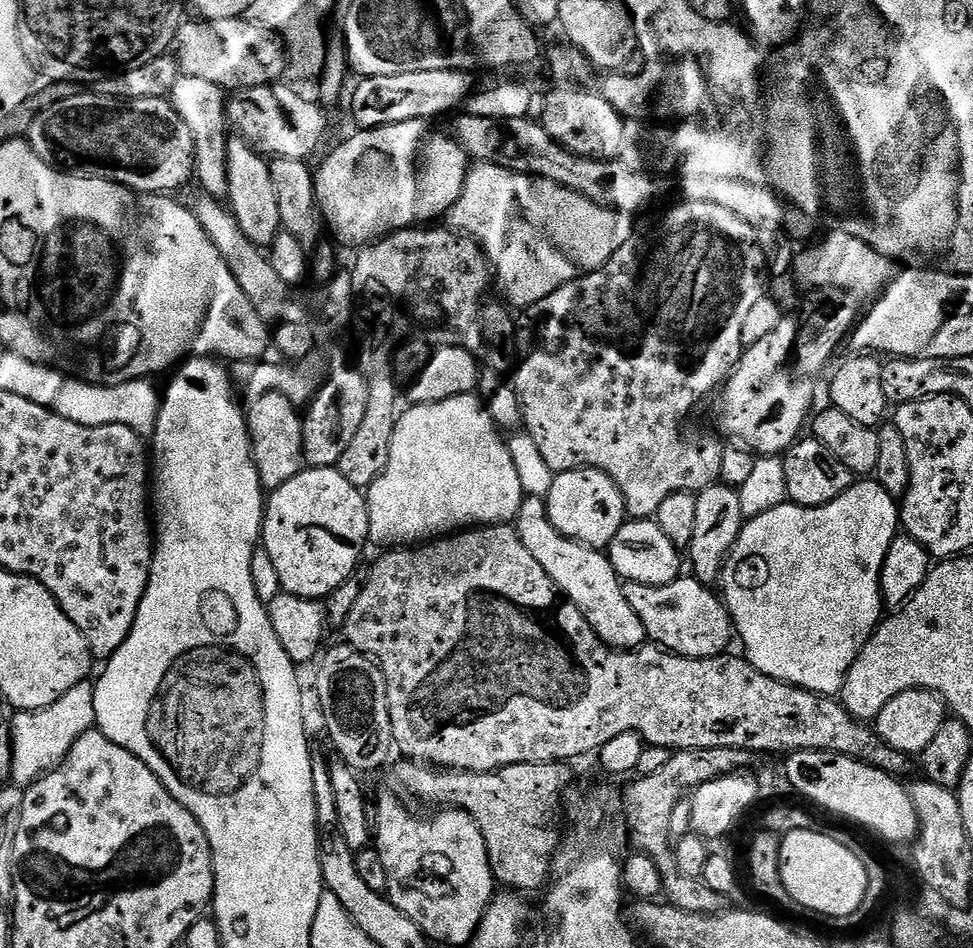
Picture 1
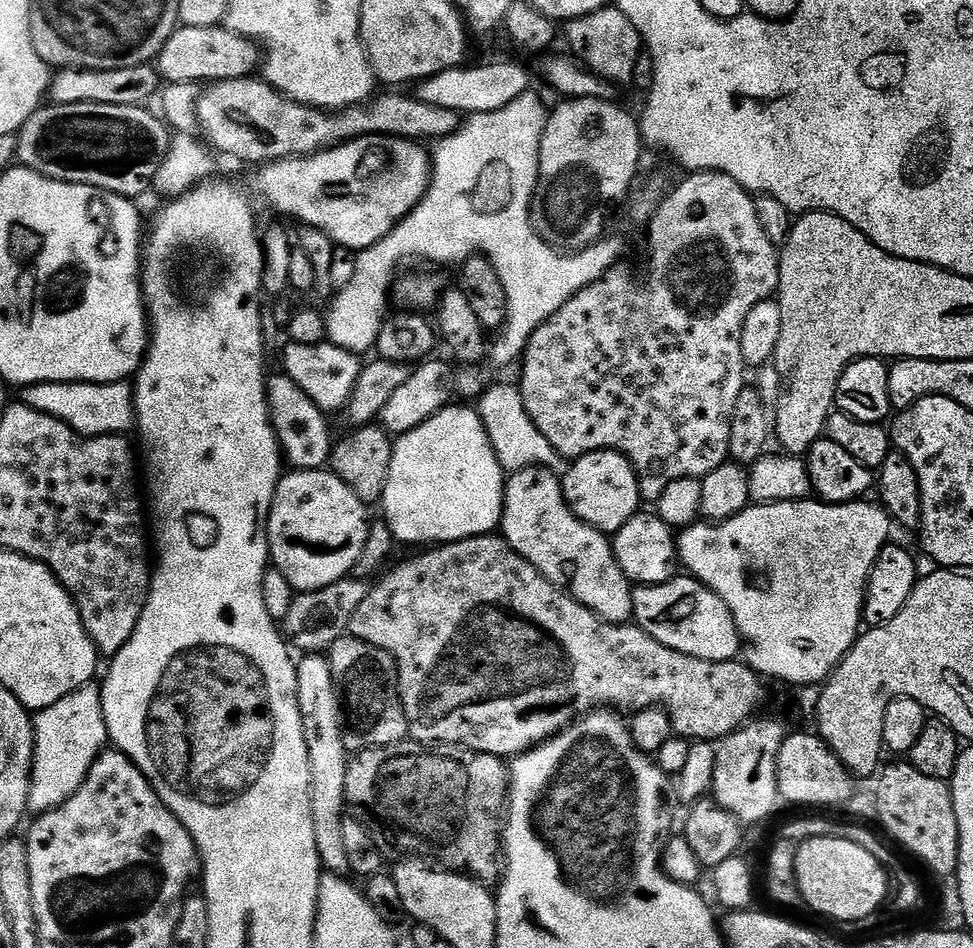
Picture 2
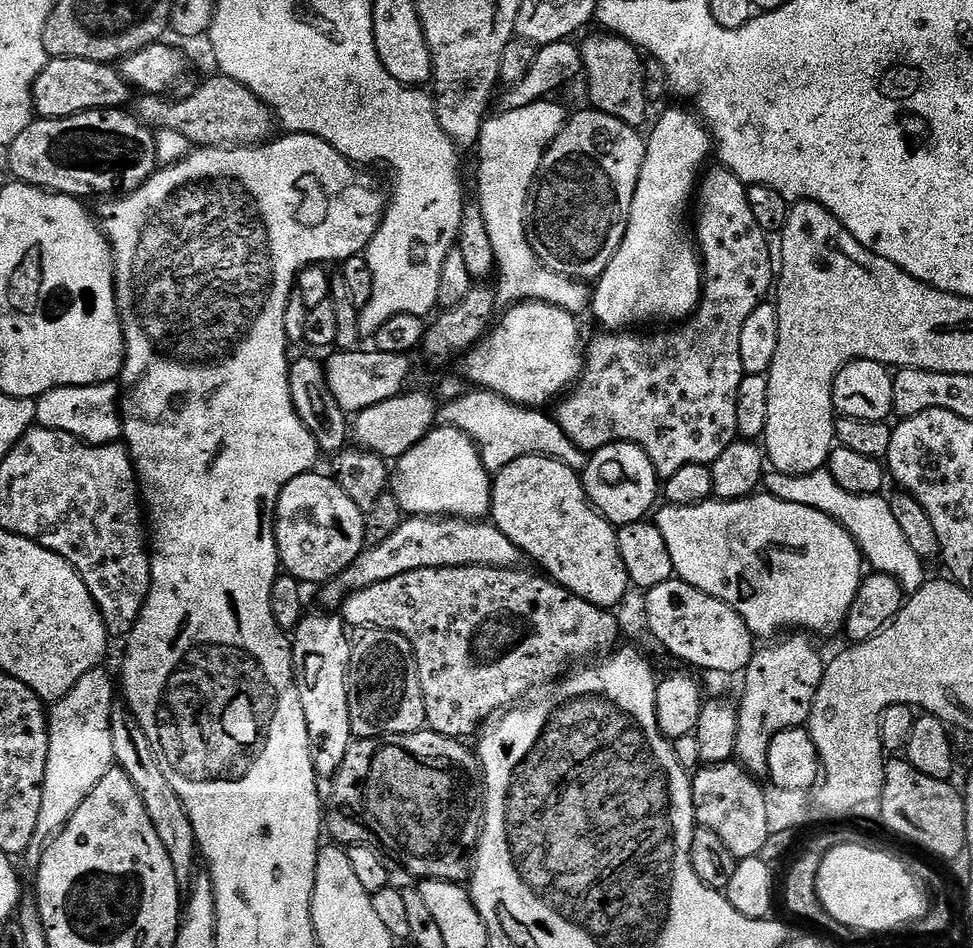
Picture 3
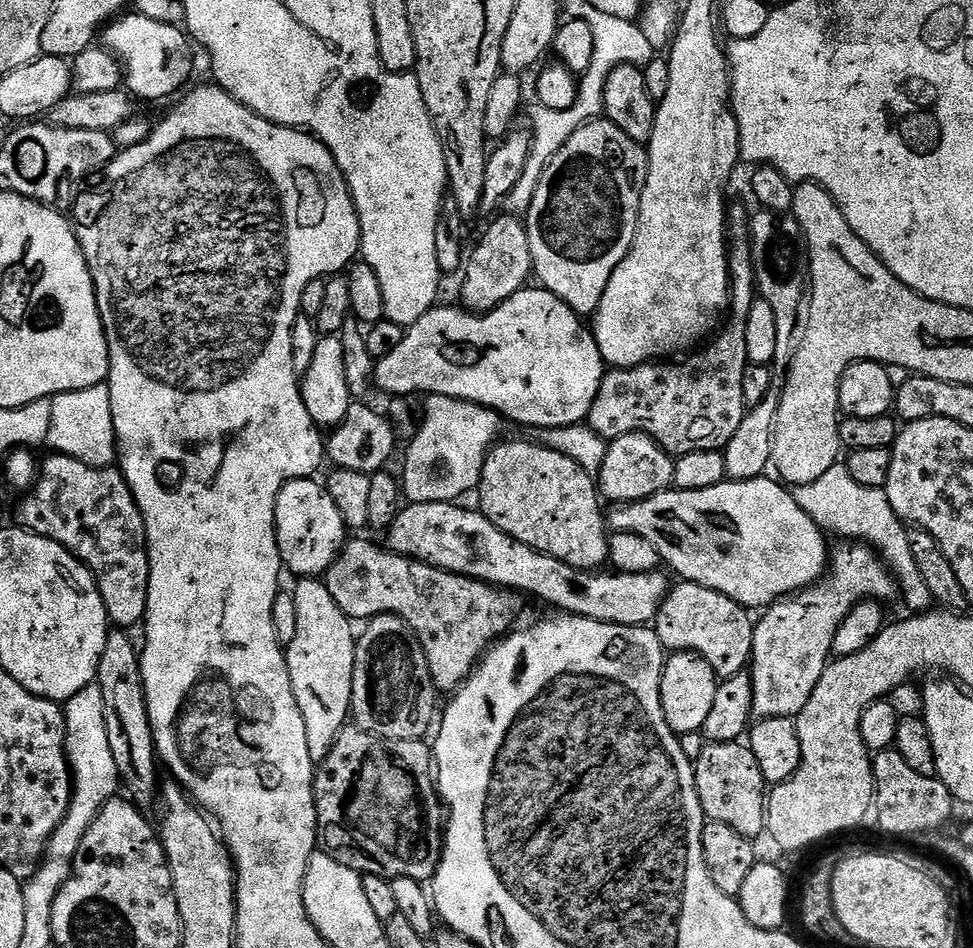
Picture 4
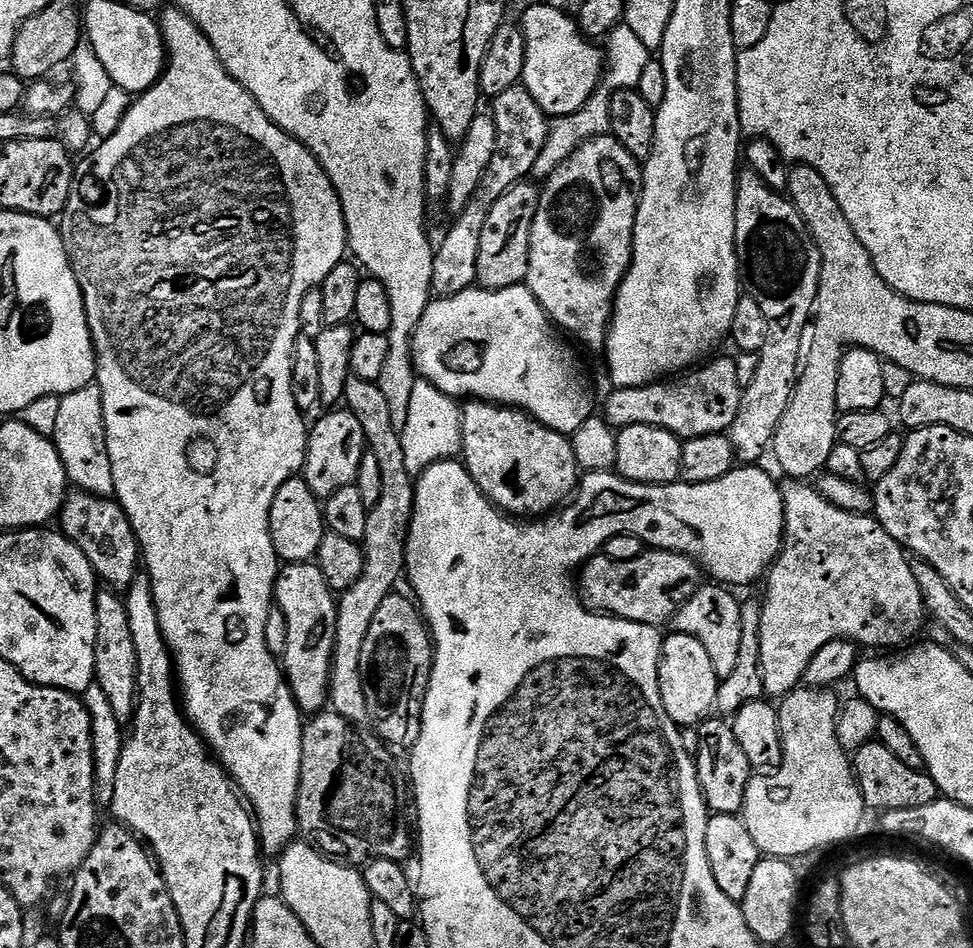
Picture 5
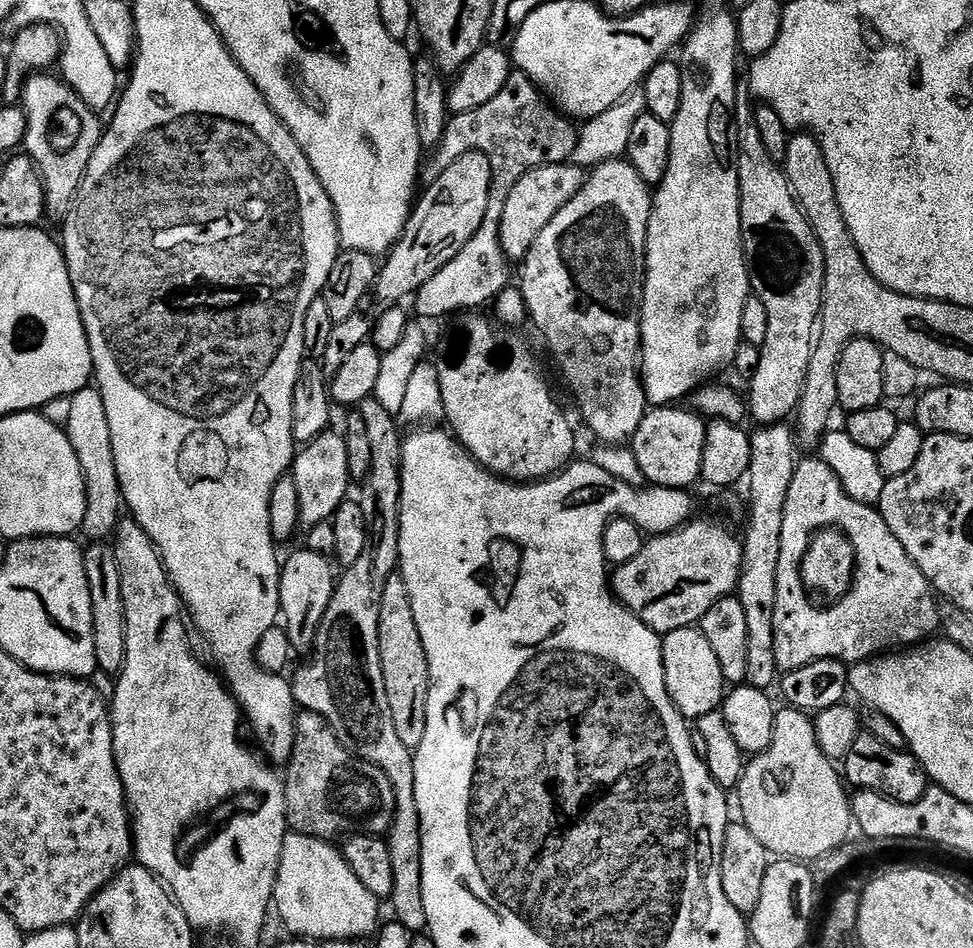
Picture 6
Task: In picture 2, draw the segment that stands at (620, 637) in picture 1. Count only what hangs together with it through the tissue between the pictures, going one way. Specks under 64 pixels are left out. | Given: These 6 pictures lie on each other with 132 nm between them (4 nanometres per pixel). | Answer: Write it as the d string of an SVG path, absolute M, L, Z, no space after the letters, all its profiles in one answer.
M533 466L513 471L504 485L504 512L500 516L499 531L504 541L526 558L557 588L567 590L580 604L585 604L601 620L609 624L626 624L633 619L633 583L622 570L612 549L611 539L594 526L582 522L572 512L564 497L564 485L559 475L555 476L545 466Z

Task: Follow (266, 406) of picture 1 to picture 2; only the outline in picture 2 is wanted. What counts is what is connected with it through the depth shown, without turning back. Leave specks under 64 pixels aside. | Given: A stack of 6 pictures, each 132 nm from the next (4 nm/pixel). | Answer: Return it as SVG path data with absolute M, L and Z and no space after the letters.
M277 374L269 375L266 380L268 393L268 413L272 415L272 428L276 432L276 438L280 441L280 450L285 461L292 463L291 467L296 470L320 470L329 463L334 447L334 436L328 433L328 424L325 413L315 404L310 397L288 376Z

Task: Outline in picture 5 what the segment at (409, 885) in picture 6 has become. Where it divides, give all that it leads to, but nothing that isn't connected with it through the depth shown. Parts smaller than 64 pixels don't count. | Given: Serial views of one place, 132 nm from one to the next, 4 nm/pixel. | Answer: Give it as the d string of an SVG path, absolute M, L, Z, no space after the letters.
M354 375L349 376L343 403L347 411L352 412L358 422L362 422L362 430L368 443L367 451L372 452L374 458L378 458L378 467L382 469L382 498L373 508L368 509L366 518L366 534L362 541L364 570L360 579L351 584L338 600L332 683L328 685L331 711L351 720L353 725L360 726L363 720L365 723L369 719L362 670L362 642L366 642L366 634L370 634L370 622L374 622L374 614L378 614L382 598L393 595L395 588L392 587L405 575L404 549L408 546L408 527L412 524L416 485L410 470L406 470L400 429L394 426L394 418L390 418L390 406L379 383Z

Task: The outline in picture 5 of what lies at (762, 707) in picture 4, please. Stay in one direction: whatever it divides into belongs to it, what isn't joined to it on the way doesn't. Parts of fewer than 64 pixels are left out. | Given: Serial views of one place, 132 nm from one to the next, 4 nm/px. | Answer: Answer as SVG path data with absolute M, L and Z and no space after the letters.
M789 479L783 485L784 494L784 544L780 548L780 556L776 563L772 565L767 573L768 593L762 596L762 607L760 610L760 665L762 666L762 682L764 691L769 697L783 698L789 692L795 692L801 687L806 666L814 662L814 654L822 650L822 646L829 644L831 640L850 640L857 645L872 648L868 650L896 650L909 642L915 641L916 636L921 635L922 629L926 624L926 613L924 603L922 602L922 590L918 590L918 582L914 579L914 570L912 569L912 560L909 553L886 530L880 525L875 515L865 514L863 512L847 512L838 506L834 506L826 498L822 498L819 487L810 485L804 480Z

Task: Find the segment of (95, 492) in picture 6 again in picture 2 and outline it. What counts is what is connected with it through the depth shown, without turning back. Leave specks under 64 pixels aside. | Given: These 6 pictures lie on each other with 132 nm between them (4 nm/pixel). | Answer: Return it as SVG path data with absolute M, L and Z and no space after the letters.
M79 382L70 384L33 384L25 392L28 393L22 396L23 403L28 404L31 408L37 408L40 412L45 412L54 418L58 418L63 424L69 424L81 436L124 434L127 433L127 428L131 429L134 424L134 392L124 382L119 384L81 384Z

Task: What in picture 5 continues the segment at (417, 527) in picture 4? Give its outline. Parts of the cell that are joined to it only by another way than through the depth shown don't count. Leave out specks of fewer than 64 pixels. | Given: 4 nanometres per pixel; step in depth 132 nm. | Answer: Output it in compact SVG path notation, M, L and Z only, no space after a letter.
M645 550L641 556L638 558L630 558L630 562L618 562L614 558L603 554L597 554L592 557L591 560L588 560L584 563L584 567L578 576L578 591L580 593L580 601L584 604L585 608L589 612L594 612L597 614L603 614L606 616L611 616L615 619L622 620L627 622L629 625L632 624L664 624L673 619L676 615L676 611L681 608L683 604L696 593L702 586L702 569L691 556L684 556L681 552L662 552L659 550Z

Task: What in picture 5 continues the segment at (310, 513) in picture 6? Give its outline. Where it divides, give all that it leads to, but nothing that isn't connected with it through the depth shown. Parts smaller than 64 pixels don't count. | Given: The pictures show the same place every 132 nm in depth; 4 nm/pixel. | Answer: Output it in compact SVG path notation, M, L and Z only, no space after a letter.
M332 410L329 416L324 416L315 425L311 425L308 434L308 449L304 459L302 478L310 486L315 496L327 498L338 490L355 484L358 470L362 466L368 443L362 430L362 422L354 418L354 414L347 410Z

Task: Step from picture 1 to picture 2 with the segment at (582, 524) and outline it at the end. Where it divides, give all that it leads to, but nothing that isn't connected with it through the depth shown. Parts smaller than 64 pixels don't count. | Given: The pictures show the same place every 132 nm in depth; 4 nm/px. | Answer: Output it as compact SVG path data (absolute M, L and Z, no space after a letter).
M587 452L571 461L572 469L563 473L564 497L582 522L605 534L615 534L622 525L641 511L640 479L631 462L620 452Z

